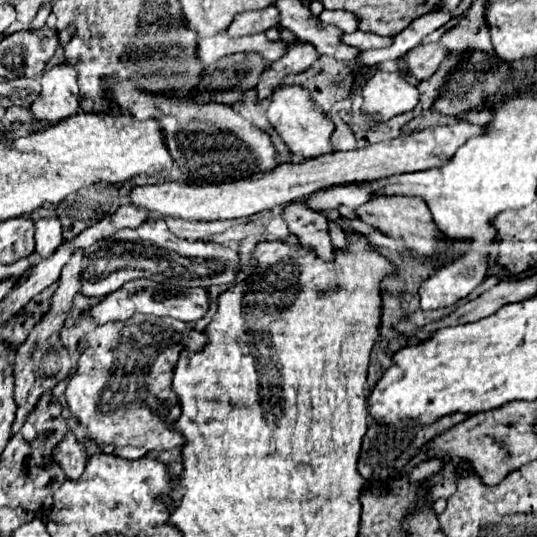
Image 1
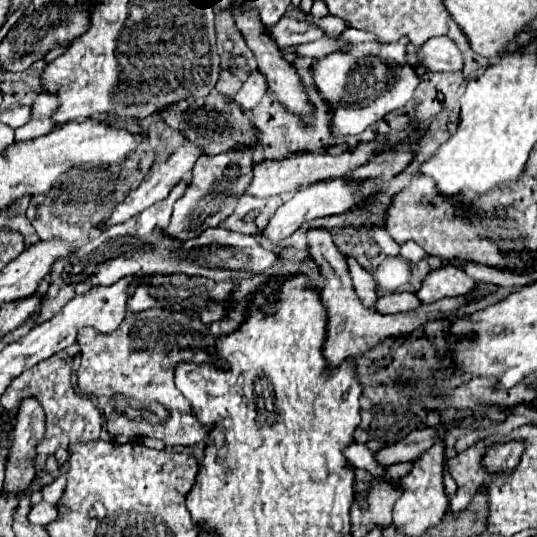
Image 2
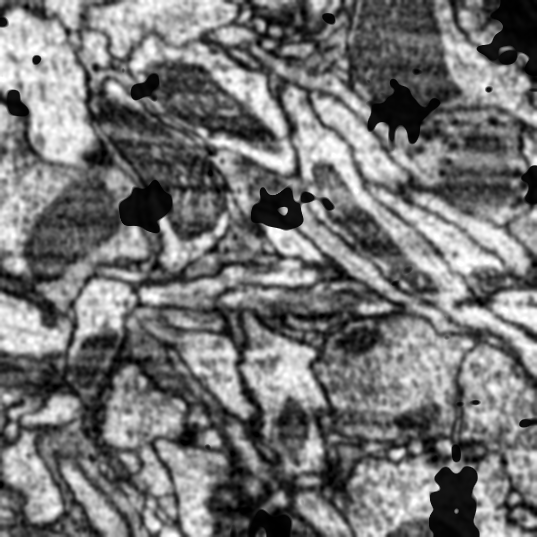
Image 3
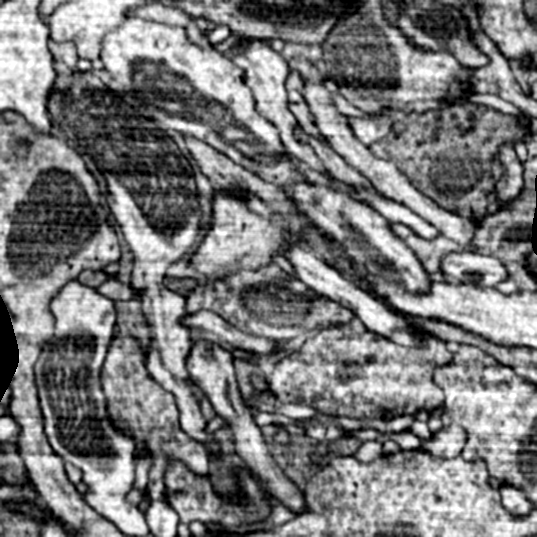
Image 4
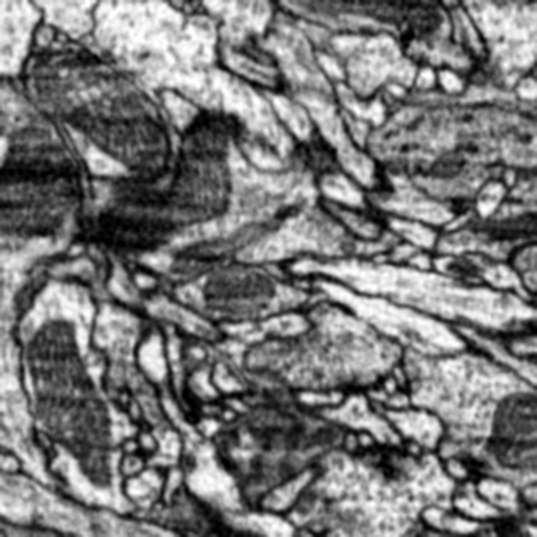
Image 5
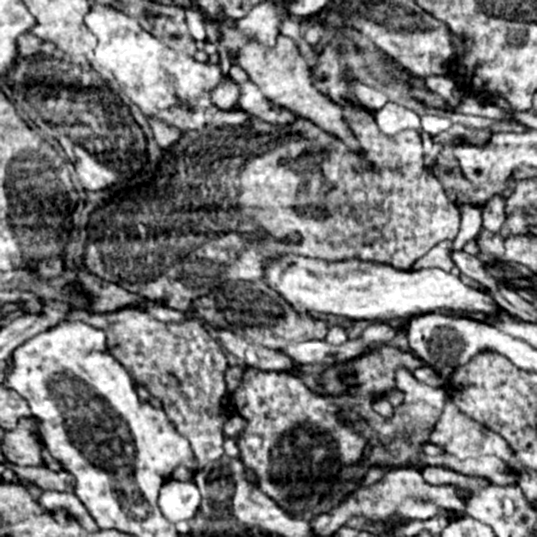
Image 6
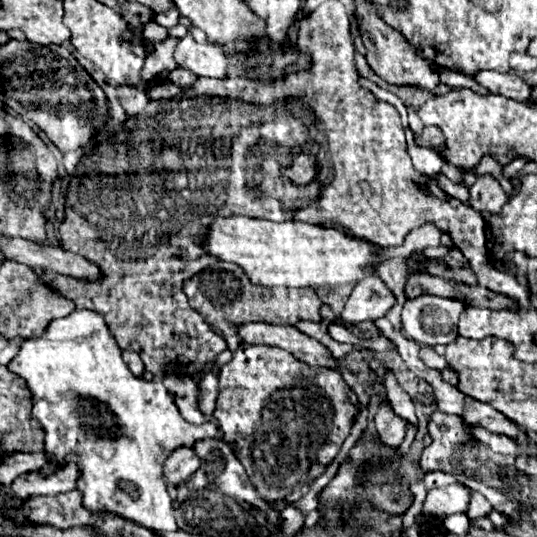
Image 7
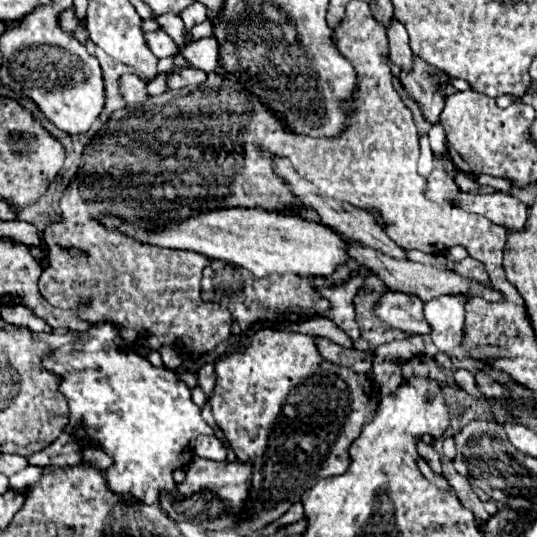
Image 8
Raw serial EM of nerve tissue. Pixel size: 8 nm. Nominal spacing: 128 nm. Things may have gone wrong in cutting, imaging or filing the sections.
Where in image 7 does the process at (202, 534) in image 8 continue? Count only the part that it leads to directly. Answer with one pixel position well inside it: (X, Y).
(120, 430)

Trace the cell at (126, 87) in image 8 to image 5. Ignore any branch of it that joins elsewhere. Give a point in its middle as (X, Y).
(181, 112)

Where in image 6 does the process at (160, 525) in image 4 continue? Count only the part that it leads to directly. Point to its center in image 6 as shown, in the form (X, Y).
(179, 501)

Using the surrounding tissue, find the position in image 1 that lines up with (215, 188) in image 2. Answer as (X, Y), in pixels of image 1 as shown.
(205, 209)

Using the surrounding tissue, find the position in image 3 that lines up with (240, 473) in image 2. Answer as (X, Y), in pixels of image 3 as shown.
(318, 479)

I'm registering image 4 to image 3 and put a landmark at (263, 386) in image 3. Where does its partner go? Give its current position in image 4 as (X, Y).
(248, 383)

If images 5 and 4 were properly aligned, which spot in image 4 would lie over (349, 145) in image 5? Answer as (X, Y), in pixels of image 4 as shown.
(361, 149)

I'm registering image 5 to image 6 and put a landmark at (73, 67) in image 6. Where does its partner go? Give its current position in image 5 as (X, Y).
(70, 52)

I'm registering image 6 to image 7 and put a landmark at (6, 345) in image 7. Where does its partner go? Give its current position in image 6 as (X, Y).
(6, 359)

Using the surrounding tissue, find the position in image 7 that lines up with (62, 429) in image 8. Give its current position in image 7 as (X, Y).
(47, 437)

